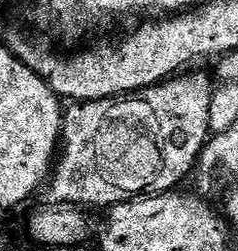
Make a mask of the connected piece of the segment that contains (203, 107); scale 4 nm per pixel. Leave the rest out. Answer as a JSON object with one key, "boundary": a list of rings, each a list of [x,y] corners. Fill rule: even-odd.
{"boundary":[[[181,72],[156,86],[135,90],[119,101],[103,98],[97,102],[69,105],[64,110],[64,129],[60,132],[58,157],[50,181],[42,190],[43,201],[53,206],[83,203],[84,190],[91,188],[96,170],[114,189],[122,190],[128,196],[175,191],[179,187],[176,185],[191,170],[197,169],[200,153],[204,151],[210,137],[210,100],[214,82],[204,74],[188,73],[192,72]],[[88,146],[96,146],[100,154],[88,154]]]}

